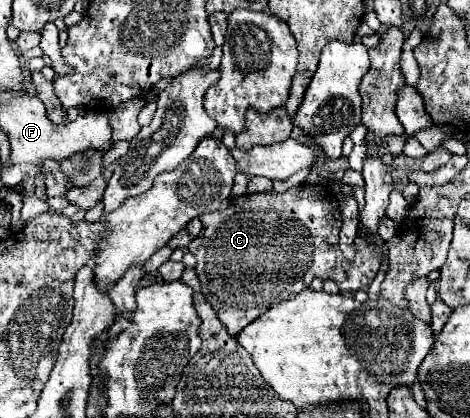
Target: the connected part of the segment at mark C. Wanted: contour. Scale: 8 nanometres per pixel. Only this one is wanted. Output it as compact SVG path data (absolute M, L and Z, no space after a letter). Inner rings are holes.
M302 183L286 193L266 191L242 199L232 197L228 199L228 217L202 217L202 221L206 219L208 229L188 245L188 251L198 261L196 273L202 295L232 337L272 305L308 289L316 277L332 279L340 291L352 293L368 289L380 269L376 253L360 236L353 262L340 253L340 205L328 185Z

